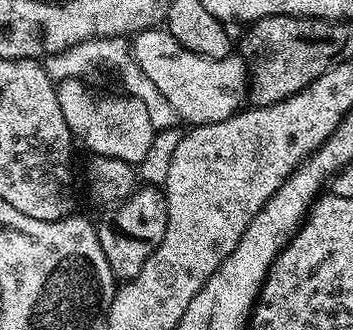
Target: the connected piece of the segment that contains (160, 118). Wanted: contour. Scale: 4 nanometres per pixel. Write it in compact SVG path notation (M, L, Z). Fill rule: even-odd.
M93 37L91 41L76 43L68 47L62 53L51 53L45 58L46 74L51 81L57 83L63 81L66 77L77 77L79 79L89 78L89 73L94 73L97 69L115 69L118 77L122 80L125 96L140 99L144 107L148 110L148 120L156 131L163 129L177 129L180 125L180 118L168 99L160 93L148 75L141 70L140 63L134 58L131 52L131 42L124 37Z

